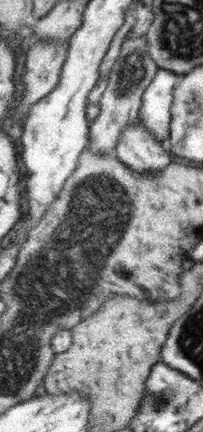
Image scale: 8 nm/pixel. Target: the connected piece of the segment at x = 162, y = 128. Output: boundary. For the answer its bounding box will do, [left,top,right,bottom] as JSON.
[140,69,178,141]

